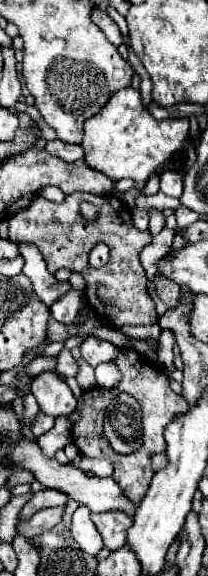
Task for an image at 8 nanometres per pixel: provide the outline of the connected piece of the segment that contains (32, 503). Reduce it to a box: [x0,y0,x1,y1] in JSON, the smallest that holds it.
[18,489,68,523]

